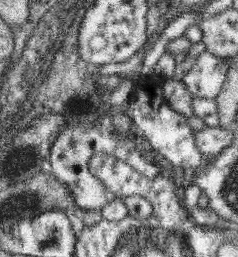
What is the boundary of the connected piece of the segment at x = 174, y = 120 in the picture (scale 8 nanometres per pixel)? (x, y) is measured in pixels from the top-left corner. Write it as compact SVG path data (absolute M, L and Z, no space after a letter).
M160 77L140 78L134 83L129 106L129 116L135 122L135 130L145 135L151 144L152 151L163 156L175 168L197 169L201 165L201 152L194 140L195 131L186 123L179 113L172 109L163 94L163 83Z

